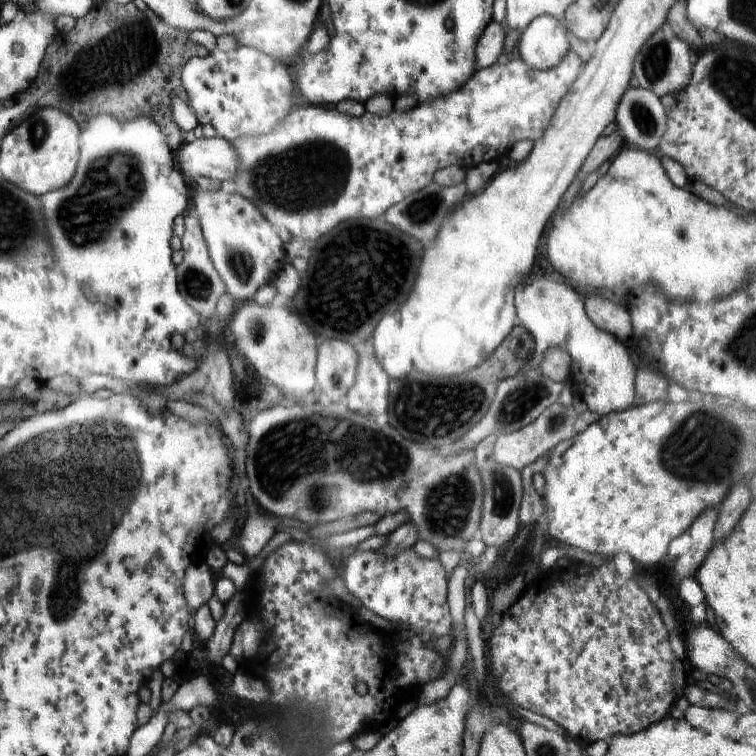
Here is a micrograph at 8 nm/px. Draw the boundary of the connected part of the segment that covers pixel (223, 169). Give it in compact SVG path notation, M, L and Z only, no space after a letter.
M218 136L182 143L175 156L186 182L191 184L198 176L206 176L214 182L233 180L239 165L235 148Z

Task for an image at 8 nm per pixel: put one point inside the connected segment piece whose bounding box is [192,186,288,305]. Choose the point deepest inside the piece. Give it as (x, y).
(246, 251)

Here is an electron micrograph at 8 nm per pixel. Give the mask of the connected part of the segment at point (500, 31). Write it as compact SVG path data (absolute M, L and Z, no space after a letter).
M494 20L486 26L482 36L476 43L476 68L486 68L497 62L500 55L505 52L504 39L507 31L499 22Z

